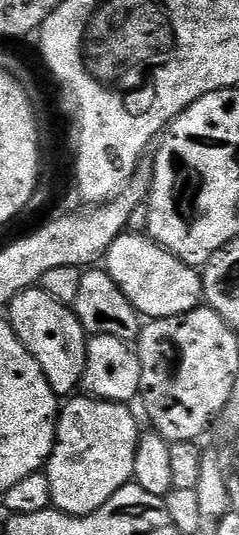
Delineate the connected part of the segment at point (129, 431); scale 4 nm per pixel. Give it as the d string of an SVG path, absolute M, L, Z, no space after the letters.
M84 394L74 395L72 398L64 401L57 418L57 441L53 447L53 452L49 456L49 462L45 465L43 471L45 477L51 482L52 507L59 512L66 512L68 516L89 516L95 510L99 510L123 485L133 480L133 471L135 470L135 458L137 443L139 439L139 429L137 430L137 420L133 417L132 407L129 404L116 404L110 400L94 400L92 396Z

